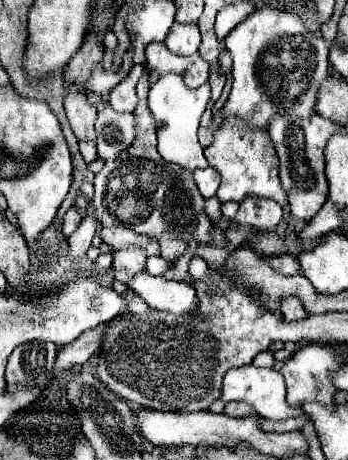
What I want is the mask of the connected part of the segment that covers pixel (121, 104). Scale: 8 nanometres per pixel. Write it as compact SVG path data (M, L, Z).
M134 65L130 69L128 77L110 91L110 105L112 105L112 109L116 109L120 113L132 113L134 111L134 107L138 103L136 83L144 75L144 71L146 71L144 65Z

